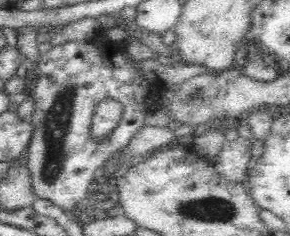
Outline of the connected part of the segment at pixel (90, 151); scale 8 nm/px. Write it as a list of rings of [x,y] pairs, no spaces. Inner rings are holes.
[[[101,26],[93,37],[75,38],[65,40],[58,46],[40,53],[35,59],[37,62],[37,83],[33,91],[34,109],[31,120],[35,126],[35,135],[27,153],[27,168],[30,173],[35,195],[49,198],[55,205],[64,209],[65,212],[73,210],[75,204],[79,203],[86,193],[88,185],[93,180],[95,170],[102,164],[102,161],[113,152],[121,148],[127,148],[134,135],[145,125],[147,115],[153,109],[161,106],[161,97],[167,90],[165,82],[161,78],[151,78],[143,70],[143,62],[133,59],[133,56],[125,52],[127,43],[125,41],[113,42],[107,36],[107,29]],[[106,97],[113,98],[124,106],[123,121],[117,125],[113,139],[110,143],[96,145],[88,136],[89,122],[95,109],[95,105]]]

